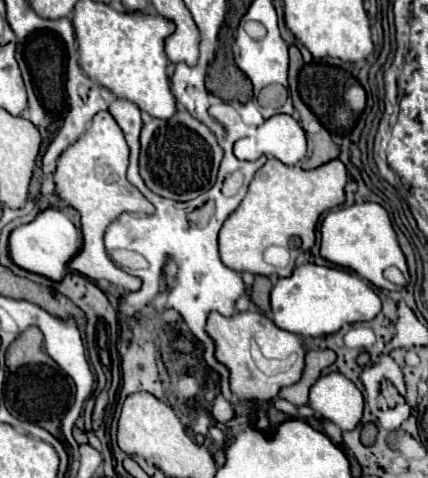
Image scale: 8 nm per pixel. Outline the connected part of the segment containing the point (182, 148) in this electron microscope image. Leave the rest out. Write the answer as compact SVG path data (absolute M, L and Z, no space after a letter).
M176 111L166 121L148 121L140 133L140 175L150 191L172 201L192 201L216 183L224 151L216 135L188 111Z

